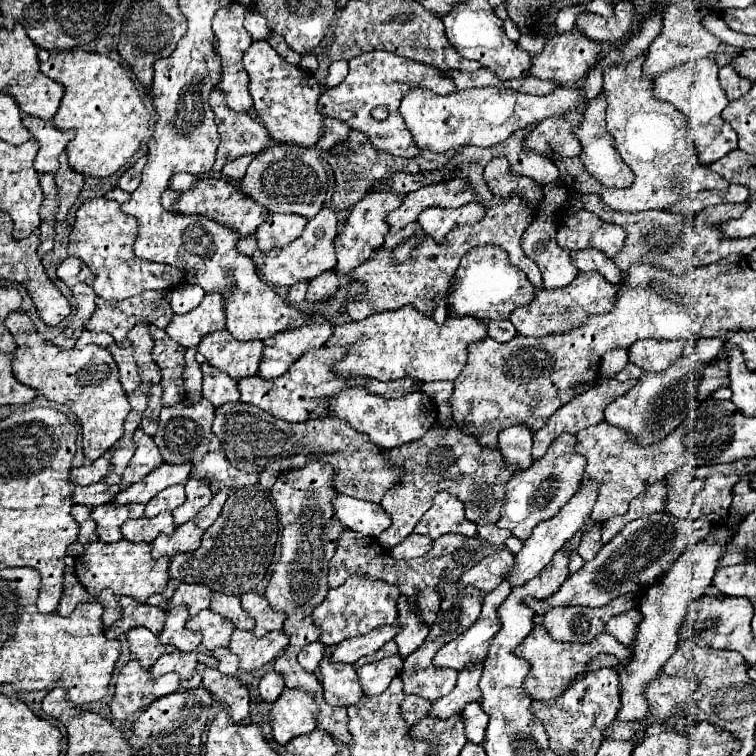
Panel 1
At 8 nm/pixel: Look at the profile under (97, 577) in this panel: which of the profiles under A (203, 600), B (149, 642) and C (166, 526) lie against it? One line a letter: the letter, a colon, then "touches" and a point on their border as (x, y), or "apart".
A: touches (158, 592)
B: apart
C: touches (136, 542)

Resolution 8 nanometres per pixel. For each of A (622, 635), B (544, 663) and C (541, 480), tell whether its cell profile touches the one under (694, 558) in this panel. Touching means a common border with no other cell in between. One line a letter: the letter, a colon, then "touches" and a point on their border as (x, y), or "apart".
A: touches (638, 625)
B: touches (630, 657)
C: apart

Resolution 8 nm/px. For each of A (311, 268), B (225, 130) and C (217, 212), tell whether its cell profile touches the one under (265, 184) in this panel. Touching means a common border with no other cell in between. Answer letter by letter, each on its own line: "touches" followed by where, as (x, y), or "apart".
A: touches (315, 214)
B: touches (264, 149)
C: touches (255, 200)

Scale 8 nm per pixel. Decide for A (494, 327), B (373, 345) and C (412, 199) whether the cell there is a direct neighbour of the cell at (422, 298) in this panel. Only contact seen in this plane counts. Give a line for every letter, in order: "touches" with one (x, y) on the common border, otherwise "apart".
A: apart
B: touches (393, 310)
C: touches (403, 226)

